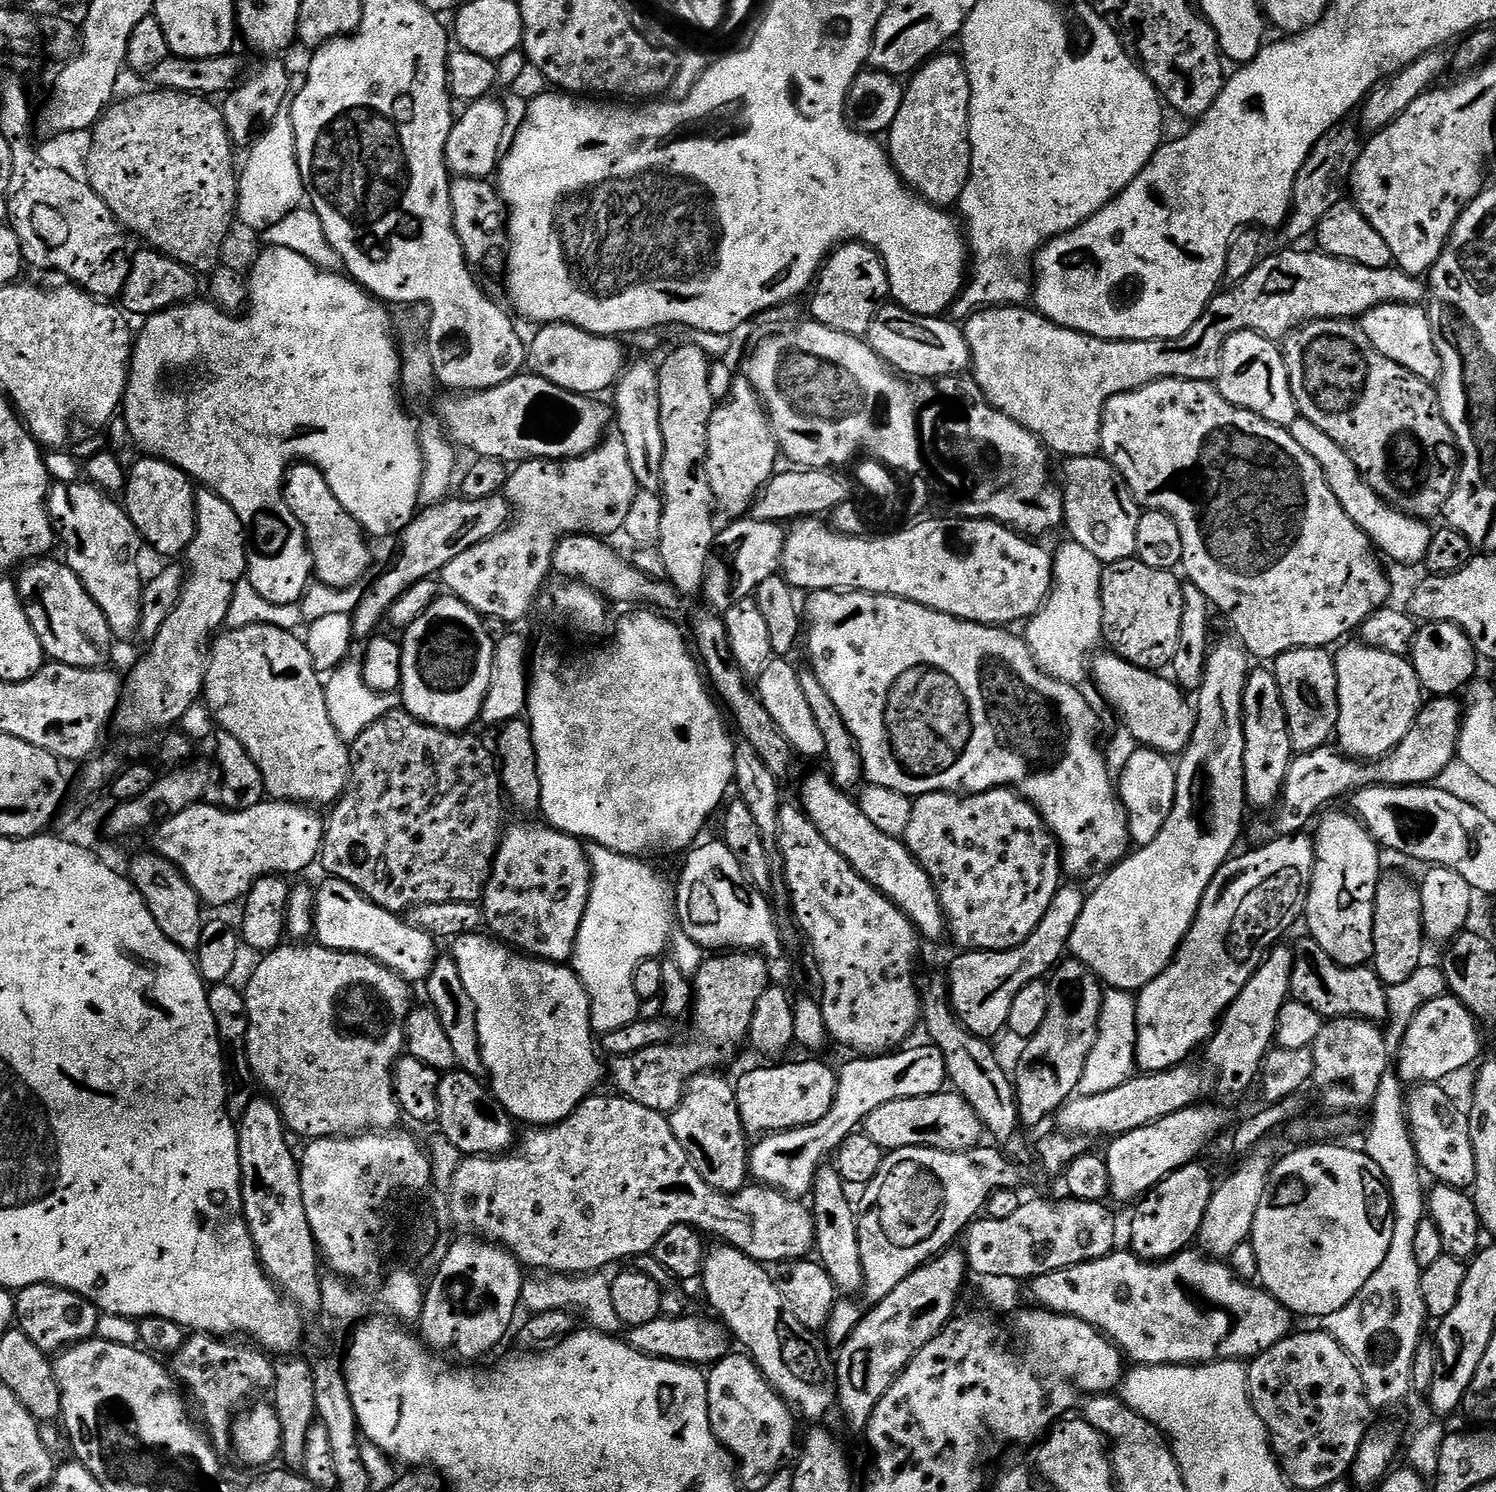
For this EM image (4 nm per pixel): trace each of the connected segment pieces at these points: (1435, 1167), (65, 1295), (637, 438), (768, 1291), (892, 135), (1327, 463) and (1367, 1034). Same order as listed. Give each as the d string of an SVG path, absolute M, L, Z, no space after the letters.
M1426 1084L1413 1087L1409 1096L1407 1093L1406 1124L1410 1129L1412 1146L1419 1167L1427 1175L1429 1172L1433 1181L1445 1184L1447 1188L1468 1190L1474 1182L1474 1154L1461 1121L1460 1124L1456 1121L1440 1090L1435 1084Z
M35 1284L19 1289L14 1296L16 1302L15 1323L19 1331L34 1342L46 1354L59 1354L72 1347L93 1339L96 1333L98 1309L89 1300L84 1300L77 1292L59 1288L53 1284Z
M629 363L614 385L614 424L620 427L618 439L626 445L626 458L634 470L637 489L644 488L652 494L660 490L660 456L664 453L660 429L660 399L658 398L658 372L648 364Z
M719 1246L707 1249L702 1261L702 1281L704 1280L704 1296L708 1304L717 1312L719 1323L730 1333L731 1339L741 1344L753 1364L760 1370L765 1382L777 1396L783 1398L789 1405L797 1404L810 1419L816 1420L828 1406L834 1402L834 1388L830 1383L829 1373L824 1373L824 1364L820 1356L803 1340L803 1335L795 1336L788 1329L784 1316L780 1313L782 1296L777 1285L767 1276L765 1269L757 1261L752 1260L737 1248Z
M933 55L911 73L902 106L886 133L886 151L901 180L917 196L937 206L955 205L970 174L970 82L963 59L944 55Z
M1296 419L1291 424L1290 431L1294 442L1298 442L1302 450L1310 453L1314 462L1318 462L1320 473L1324 476L1328 489L1334 494L1334 498L1340 503L1344 513L1366 533L1373 545L1381 553L1384 551L1396 564L1423 565L1432 541L1433 529L1425 521L1407 516L1404 512L1398 512L1395 508L1385 504L1379 494L1370 490L1354 466L1354 462L1350 462L1348 455L1329 436L1322 434L1322 430L1314 427L1309 420Z
M1332 1018L1321 1023L1318 1038L1310 1049L1312 1073L1310 1088L1316 1091L1316 1100L1328 1114L1360 1112L1369 1107L1380 1080L1390 1068L1384 1032L1371 1021L1359 1018Z

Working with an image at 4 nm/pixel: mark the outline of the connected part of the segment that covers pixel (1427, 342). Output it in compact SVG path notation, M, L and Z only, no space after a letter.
M1383 304L1365 312L1358 328L1372 344L1372 349L1390 362L1402 366L1407 372L1421 376L1426 381L1439 381L1440 359L1430 334L1428 313L1423 307L1415 304Z

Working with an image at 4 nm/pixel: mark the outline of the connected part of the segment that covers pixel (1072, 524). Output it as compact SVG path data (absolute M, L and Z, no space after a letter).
M1100 454L1074 456L1065 459L1063 464L1063 527L1068 528L1072 535L1069 537L1078 546L1086 546L1086 550L1090 550L1090 554L1094 554L1094 558L1098 558L1101 565L1133 559L1136 554L1136 520L1124 505L1125 497L1118 483L1116 469Z

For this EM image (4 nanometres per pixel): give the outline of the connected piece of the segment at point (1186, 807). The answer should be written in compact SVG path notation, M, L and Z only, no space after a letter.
M1235 643L1232 644L1220 644L1216 649L1213 647L1207 653L1204 677L1200 682L1198 691L1195 693L1195 696L1197 695L1196 700L1194 699L1196 729L1192 735L1192 741L1179 757L1179 760L1181 760L1180 764L1178 760L1178 767L1176 768L1174 802L1172 803L1170 814L1162 826L1162 830L1158 830L1158 838L1154 838L1154 842L1129 851L1120 863L1103 873L1101 880L1104 881L1092 893L1090 891L1087 893L1084 905L1082 906L1082 914L1078 918L1076 925L1072 927L1072 936L1068 939L1068 948L1071 955L1079 960L1080 963L1085 964L1096 975L1096 979L1103 982L1108 988L1117 988L1123 992L1133 994L1139 993L1140 989L1145 988L1169 964L1173 957L1175 957L1176 949L1184 941L1184 935L1187 934L1188 927L1191 926L1192 920L1196 916L1196 911L1202 902L1206 886L1214 878L1214 874L1218 874L1220 867L1233 855L1234 849L1232 847L1235 846L1236 839L1239 836L1241 839L1242 825L1245 823L1244 808L1246 809L1246 801L1244 799L1244 711L1242 710L1242 694L1244 693L1244 683L1248 681L1248 673L1250 671L1248 663L1250 663L1250 657L1243 647L1237 646Z

